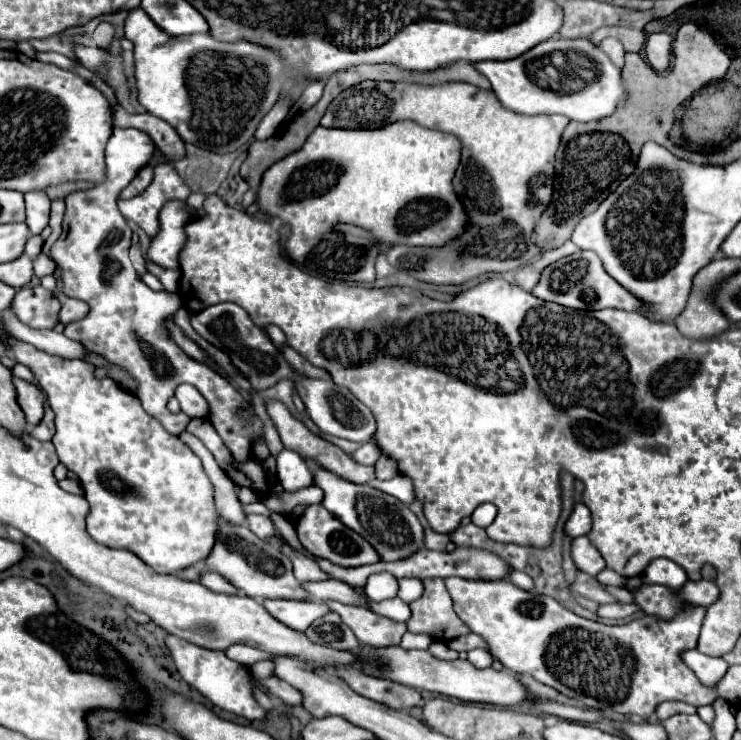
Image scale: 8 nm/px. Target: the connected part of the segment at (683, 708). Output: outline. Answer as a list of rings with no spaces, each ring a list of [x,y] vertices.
[[[666,701],[666,703],[658,705],[658,709],[656,709],[656,715],[660,719],[668,719],[676,713],[696,713],[696,707],[688,705],[688,703],[680,703],[680,701]]]

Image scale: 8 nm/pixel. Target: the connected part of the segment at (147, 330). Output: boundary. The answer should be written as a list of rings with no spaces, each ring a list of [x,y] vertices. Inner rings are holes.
[[[116,127],[108,145],[106,145],[106,165],[108,165],[108,171],[106,171],[106,181],[96,185],[94,189],[88,189],[88,191],[78,191],[78,193],[72,193],[66,197],[66,215],[64,215],[64,221],[62,221],[62,235],[58,237],[58,241],[52,245],[52,257],[56,259],[56,263],[62,267],[62,277],[64,277],[64,293],[68,297],[74,297],[74,299],[80,299],[84,303],[88,303],[90,311],[86,313],[84,319],[80,321],[74,321],[74,323],[68,323],[66,329],[64,329],[64,335],[68,335],[70,339],[76,339],[78,343],[84,343],[84,347],[88,351],[94,351],[102,357],[106,357],[108,361],[112,359],[114,365],[122,367],[124,371],[128,371],[134,381],[136,381],[136,395],[142,403],[142,407],[158,417],[158,401],[156,399],[162,399],[164,403],[170,399],[170,395],[174,393],[174,389],[180,385],[180,383],[190,383],[194,385],[198,391],[208,400],[210,405],[210,423],[208,419],[192,419],[186,427],[186,431],[190,431],[192,435],[196,435],[206,447],[208,451],[214,455],[216,463],[226,469],[230,473],[230,477],[240,485],[240,487],[252,487],[254,491],[258,493],[266,493],[268,491],[268,479],[266,479],[266,473],[264,469],[260,467],[260,461],[254,461],[250,459],[252,457],[252,445],[258,443],[258,441],[264,441],[264,425],[262,421],[258,419],[258,415],[254,413],[252,405],[247,402],[239,391],[224,379],[220,377],[216,371],[212,371],[210,367],[190,359],[168,335],[166,327],[164,327],[164,317],[170,317],[174,314],[176,309],[182,306],[182,301],[178,293],[171,293],[168,291],[162,291],[162,293],[156,293],[152,291],[150,287],[146,287],[140,277],[136,275],[130,259],[128,259],[128,249],[130,249],[130,237],[132,237],[132,229],[128,227],[126,219],[122,217],[122,213],[118,211],[116,207],[116,199],[118,199],[118,193],[120,189],[124,189],[124,185],[128,185],[134,175],[138,173],[138,169],[142,165],[146,165],[152,157],[152,139],[140,131],[140,129],[132,129],[132,127]],[[240,411],[248,413],[250,419],[242,417]],[[230,453],[234,455],[234,459],[250,459],[248,463],[244,465],[238,465],[238,467],[232,467],[236,465],[236,461],[230,457]]]

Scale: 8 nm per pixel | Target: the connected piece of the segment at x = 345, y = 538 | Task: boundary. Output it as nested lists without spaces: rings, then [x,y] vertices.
[[[322,503],[308,505],[302,513],[302,517],[296,523],[296,533],[300,543],[312,553],[312,555],[322,555],[324,559],[342,565],[342,567],[356,567],[356,565],[368,565],[380,561],[378,551],[356,531],[346,527],[342,521],[338,521],[334,515],[330,515]]]

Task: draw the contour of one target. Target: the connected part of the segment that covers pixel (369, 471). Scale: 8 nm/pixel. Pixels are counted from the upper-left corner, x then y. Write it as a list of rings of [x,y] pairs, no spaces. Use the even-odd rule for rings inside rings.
[[[268,399],[268,401],[266,401],[266,411],[268,411],[270,419],[274,421],[274,425],[276,425],[276,429],[278,429],[284,447],[288,447],[288,449],[300,453],[306,461],[320,463],[322,467],[328,467],[328,471],[334,471],[336,475],[340,475],[342,479],[348,479],[348,481],[352,481],[352,483],[368,483],[368,481],[374,479],[374,467],[372,467],[372,465],[360,465],[360,463],[356,463],[356,461],[354,461],[348,453],[344,453],[340,447],[336,447],[336,445],[332,445],[330,441],[326,441],[326,439],[314,435],[302,421],[298,421],[298,419],[288,411],[288,407],[286,407],[284,403],[274,401],[274,399]]]

